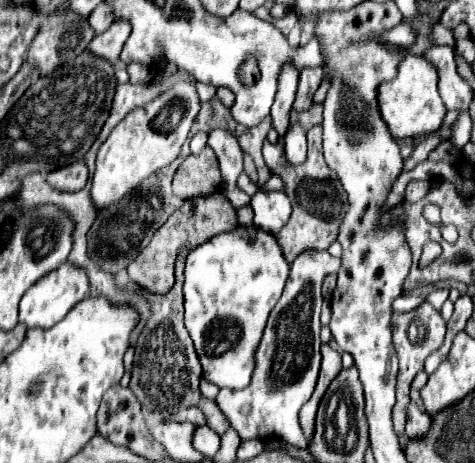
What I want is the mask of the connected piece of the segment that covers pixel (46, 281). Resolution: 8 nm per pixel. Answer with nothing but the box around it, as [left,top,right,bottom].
[20,262,90,328]

